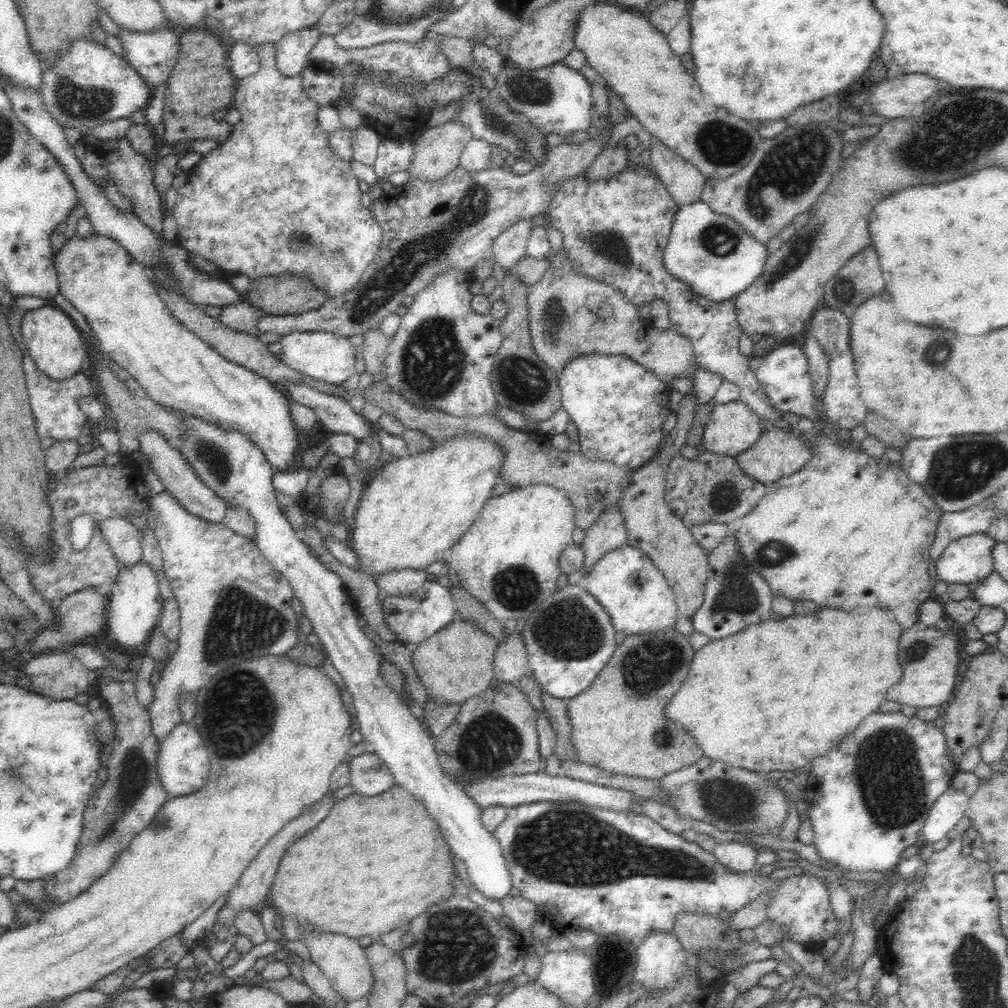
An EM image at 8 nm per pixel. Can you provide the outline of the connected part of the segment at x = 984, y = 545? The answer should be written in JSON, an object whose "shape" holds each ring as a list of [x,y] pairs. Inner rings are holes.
{"shape":[[[986,533],[954,540],[935,560],[938,582],[968,585],[986,578],[993,571],[990,548],[994,542]]]}

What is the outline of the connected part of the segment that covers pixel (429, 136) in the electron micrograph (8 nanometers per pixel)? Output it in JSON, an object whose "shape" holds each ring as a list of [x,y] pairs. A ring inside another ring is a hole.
{"shape":[[[456,118],[446,122],[442,126],[434,128],[424,128],[413,143],[413,159],[407,168],[410,178],[421,178],[422,180],[438,180],[452,172],[459,165],[459,160],[464,147],[475,136],[470,127],[466,126]]]}

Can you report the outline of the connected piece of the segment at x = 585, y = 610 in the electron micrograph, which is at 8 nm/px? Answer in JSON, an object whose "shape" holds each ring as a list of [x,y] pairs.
{"shape":[[[570,583],[554,591],[526,618],[521,635],[529,669],[542,690],[563,700],[584,692],[609,663],[617,647],[606,609],[588,591]]]}

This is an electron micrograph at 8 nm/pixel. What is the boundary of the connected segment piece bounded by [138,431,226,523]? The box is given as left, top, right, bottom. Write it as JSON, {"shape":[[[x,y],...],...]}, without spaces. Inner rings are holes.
{"shape":[[[146,431],[139,436],[138,450],[146,454],[150,461],[150,470],[154,471],[162,480],[165,488],[190,514],[200,517],[210,523],[220,523],[226,512],[224,501],[204,484],[204,481],[194,472],[180,450],[170,446],[160,433]]]}

